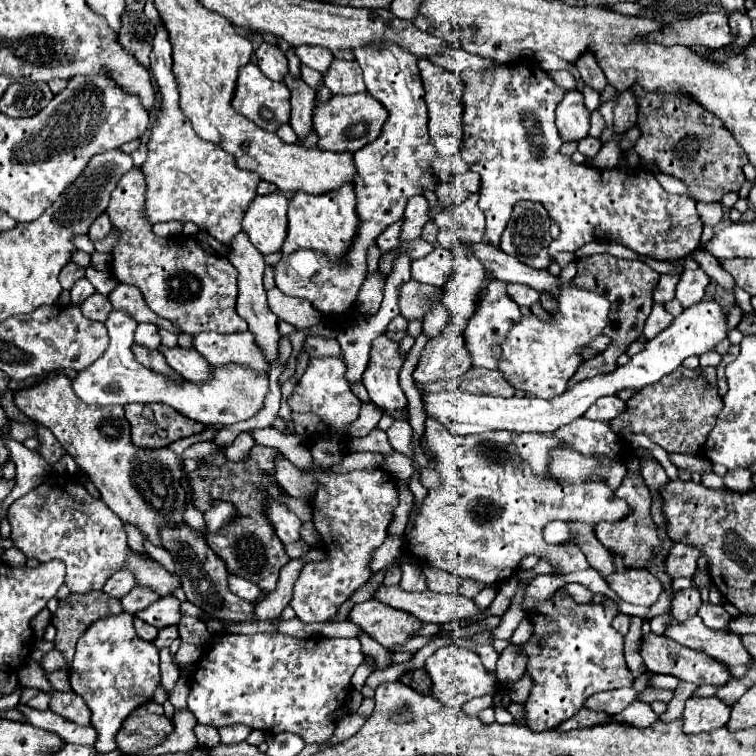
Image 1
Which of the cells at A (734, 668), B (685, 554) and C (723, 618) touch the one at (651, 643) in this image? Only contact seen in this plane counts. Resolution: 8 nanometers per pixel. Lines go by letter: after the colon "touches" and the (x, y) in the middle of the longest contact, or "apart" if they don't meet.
A: touches (700, 652)
B: apart
C: apart

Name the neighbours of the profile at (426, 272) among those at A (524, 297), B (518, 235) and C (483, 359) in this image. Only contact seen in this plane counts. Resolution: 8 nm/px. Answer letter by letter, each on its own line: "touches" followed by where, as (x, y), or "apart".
A: apart
B: apart
C: apart

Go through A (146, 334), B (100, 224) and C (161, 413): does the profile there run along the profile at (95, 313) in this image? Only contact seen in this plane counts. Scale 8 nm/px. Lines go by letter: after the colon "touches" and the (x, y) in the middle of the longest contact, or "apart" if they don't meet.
A: apart
B: apart
C: apart

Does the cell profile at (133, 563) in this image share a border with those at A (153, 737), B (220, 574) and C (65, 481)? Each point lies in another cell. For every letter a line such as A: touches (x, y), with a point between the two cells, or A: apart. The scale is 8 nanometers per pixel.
A: apart
B: touches (179, 579)
C: touches (125, 558)

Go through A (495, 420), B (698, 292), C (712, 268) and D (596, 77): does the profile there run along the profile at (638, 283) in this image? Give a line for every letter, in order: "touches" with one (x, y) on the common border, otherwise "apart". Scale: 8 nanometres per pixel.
A: touches (592, 376)
B: apart
C: apart
D: apart

